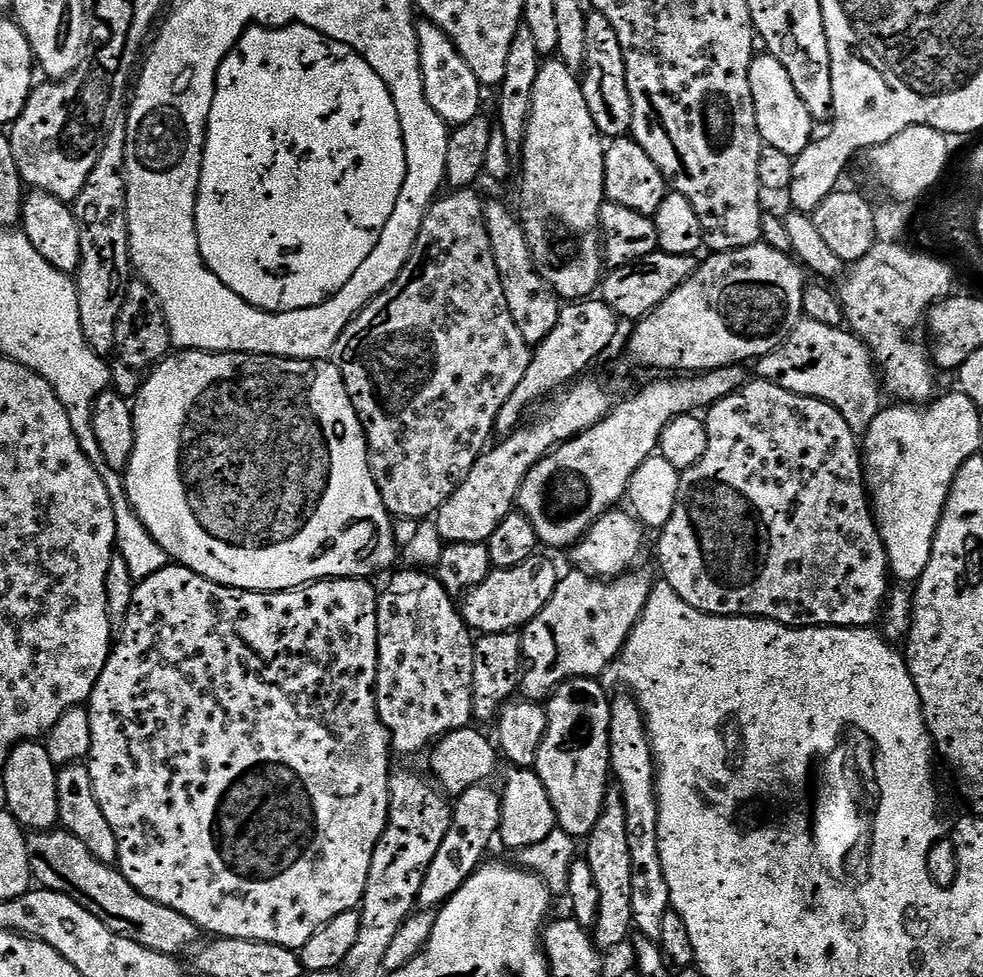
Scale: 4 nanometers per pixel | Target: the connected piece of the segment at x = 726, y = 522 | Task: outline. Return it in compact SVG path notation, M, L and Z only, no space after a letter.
M756 378L753 381L753 384L752 381L745 383L743 388L739 388L736 392L731 392L729 396L722 398L718 403L707 409L708 449L706 454L702 454L699 462L680 474L678 502L674 506L674 514L670 514L670 522L666 522L666 526L659 529L658 532L660 545L657 546L656 552L660 555L660 568L664 571L664 576L662 576L663 583L669 584L678 594L678 598L682 598L682 602L694 606L694 610L705 612L711 616L754 616L758 620L773 620L779 624L786 625L787 628L872 628L875 625L875 620L877 623L881 619L886 607L886 601L890 595L890 587L888 588L890 569L888 567L888 555L880 537L880 529L876 526L876 517L873 509L870 507L870 497L864 483L862 448L858 443L858 438L850 430L850 426L846 426L846 418L842 418L842 414L838 414L838 410L834 410L834 406L830 406L818 398L806 398L802 394L794 394L790 390L782 390L782 386L774 386L769 380Z

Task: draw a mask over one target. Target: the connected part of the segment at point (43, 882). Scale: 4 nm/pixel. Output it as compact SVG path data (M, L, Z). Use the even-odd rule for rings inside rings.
M63 830L32 832L27 841L28 861L35 883L52 892L66 894L66 898L74 898L78 906L90 910L90 914L94 914L102 926L114 930L114 934L122 934L122 938L130 938L130 942L138 942L138 946L146 946L163 956L179 957L180 952L195 949L201 943L200 927L190 922L186 914L178 914L178 910L170 910L170 906L156 904L138 894L138 890L126 882L119 867L98 862L74 834Z

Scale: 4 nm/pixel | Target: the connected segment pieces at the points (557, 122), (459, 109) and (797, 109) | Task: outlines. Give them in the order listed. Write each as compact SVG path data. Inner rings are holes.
M558 58L545 59L538 70L538 82L534 82L532 113L524 139L524 181L520 184L518 215L524 225L526 242L530 242L530 254L538 274L564 302L589 299L599 289L606 272L600 231L600 211L606 203L605 147L598 126L594 126L594 118L590 118L590 106L586 106L581 77Z
M421 19L416 26L418 54L422 66L422 86L426 102L444 120L444 123L456 127L470 122L470 118L481 115L480 92L482 85L474 78L474 70L466 66L466 58L458 54L458 46L434 22Z
M767 54L753 56L750 66L750 94L754 94L754 114L758 118L760 139L767 147L782 150L782 154L790 154L795 158L802 154L802 150L806 150L808 144L813 143L814 121L810 110L806 110L802 98L798 98L798 90L794 90L794 82L790 82L790 74L786 74L786 66L782 66L782 62L778 62L778 58Z

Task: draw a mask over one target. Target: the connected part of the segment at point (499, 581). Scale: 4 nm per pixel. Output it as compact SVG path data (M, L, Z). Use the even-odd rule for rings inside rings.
M543 554L526 558L526 562L513 568L495 569L488 575L486 582L482 582L482 586L471 589L463 597L464 622L473 633L486 636L523 629L540 613L542 606L550 602L561 575L561 569L556 569L555 562L547 560Z

